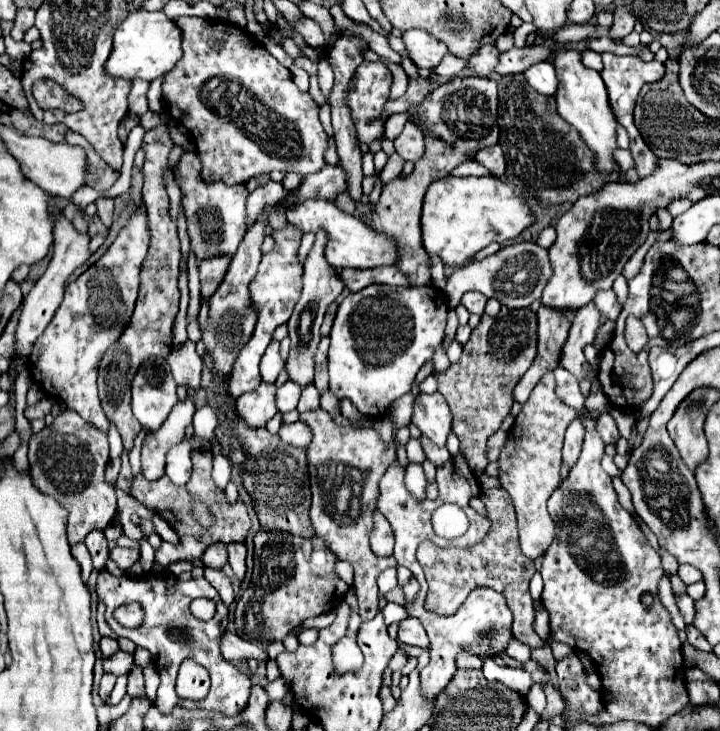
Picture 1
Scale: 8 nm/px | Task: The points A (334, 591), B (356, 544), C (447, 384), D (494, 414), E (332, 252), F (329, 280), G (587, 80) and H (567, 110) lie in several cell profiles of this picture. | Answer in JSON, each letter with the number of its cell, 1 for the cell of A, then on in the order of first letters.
{"A":1,"B":2,"C":3,"D":3,"E":4,"F":5,"G":6,"H":6}

